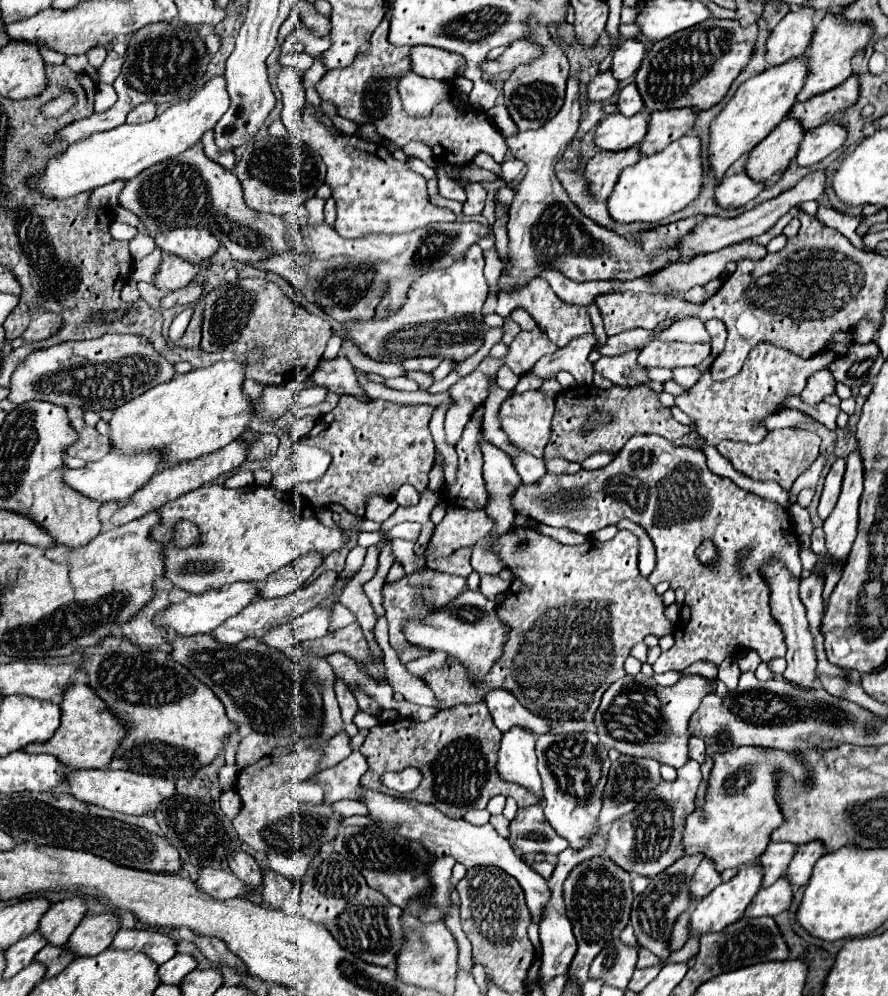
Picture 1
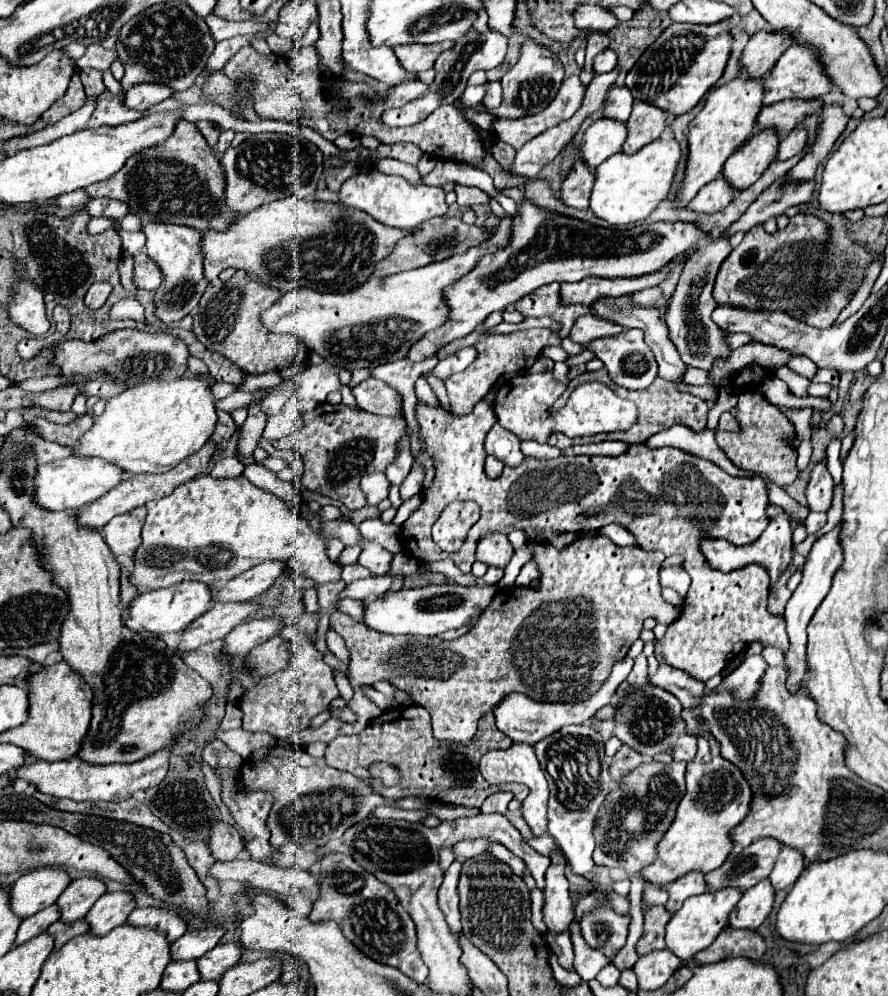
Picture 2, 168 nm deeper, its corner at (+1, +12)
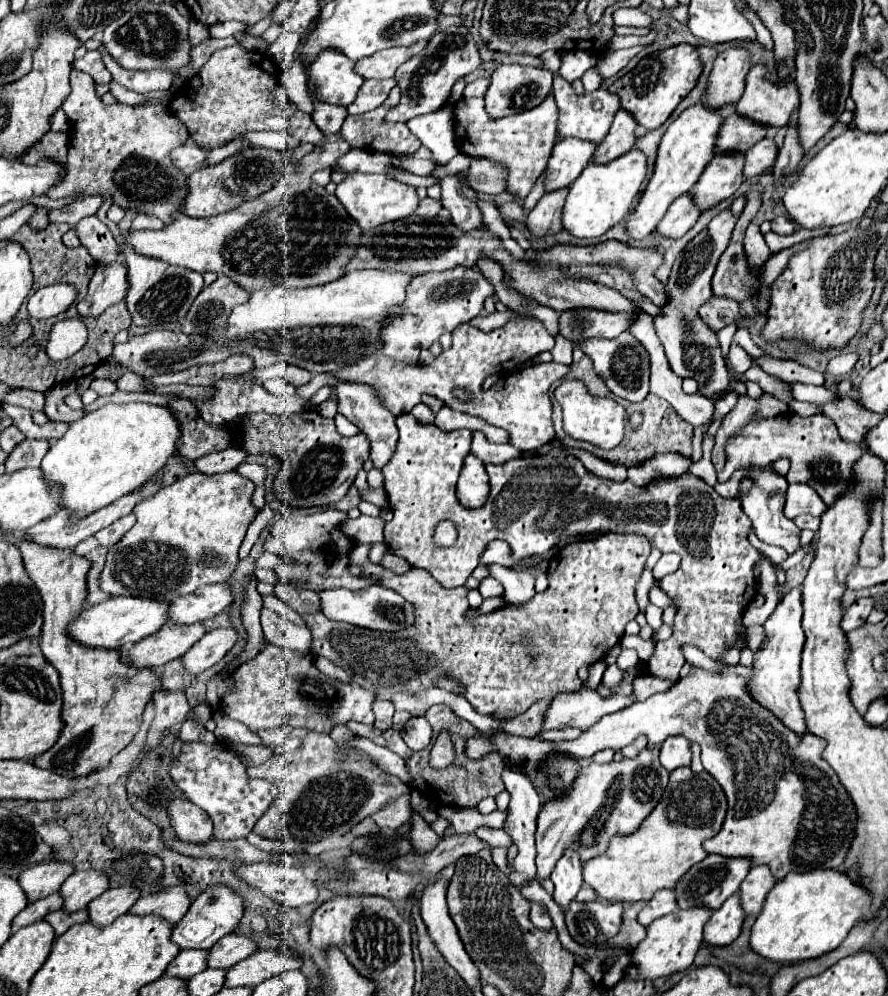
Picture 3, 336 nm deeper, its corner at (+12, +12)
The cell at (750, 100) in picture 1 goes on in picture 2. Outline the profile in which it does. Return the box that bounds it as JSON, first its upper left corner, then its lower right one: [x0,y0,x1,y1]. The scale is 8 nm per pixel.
[676,76,762,208]

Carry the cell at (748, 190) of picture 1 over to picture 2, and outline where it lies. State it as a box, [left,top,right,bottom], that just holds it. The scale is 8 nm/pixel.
[688,178,736,214]

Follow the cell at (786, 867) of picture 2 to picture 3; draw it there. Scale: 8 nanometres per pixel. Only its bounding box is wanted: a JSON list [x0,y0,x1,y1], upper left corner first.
[741,866,775,914]

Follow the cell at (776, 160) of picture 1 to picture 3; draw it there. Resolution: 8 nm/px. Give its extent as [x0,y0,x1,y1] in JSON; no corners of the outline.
[691,152,743,210]

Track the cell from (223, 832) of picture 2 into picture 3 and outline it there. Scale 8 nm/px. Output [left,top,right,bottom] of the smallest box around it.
[169,800,213,844]

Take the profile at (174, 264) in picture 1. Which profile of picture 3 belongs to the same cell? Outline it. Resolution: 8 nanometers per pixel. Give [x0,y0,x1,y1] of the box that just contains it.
[77,262,127,316]

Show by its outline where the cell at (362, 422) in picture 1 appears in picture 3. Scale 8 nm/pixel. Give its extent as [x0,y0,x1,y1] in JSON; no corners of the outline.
[239,408,369,506]

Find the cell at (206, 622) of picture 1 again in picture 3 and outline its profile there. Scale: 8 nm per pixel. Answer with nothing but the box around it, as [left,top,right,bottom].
[69,596,171,648]

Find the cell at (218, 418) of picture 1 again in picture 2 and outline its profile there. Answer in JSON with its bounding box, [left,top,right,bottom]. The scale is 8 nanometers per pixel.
[72,376,216,476]

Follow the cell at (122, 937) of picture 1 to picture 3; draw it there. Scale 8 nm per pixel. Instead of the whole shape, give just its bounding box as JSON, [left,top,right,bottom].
[129,886,191,926]

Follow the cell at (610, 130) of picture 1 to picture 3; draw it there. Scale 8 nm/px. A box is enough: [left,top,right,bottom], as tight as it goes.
[545,138,599,192]

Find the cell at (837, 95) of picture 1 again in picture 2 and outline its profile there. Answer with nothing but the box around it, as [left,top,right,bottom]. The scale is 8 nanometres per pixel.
[756,100,822,136]

